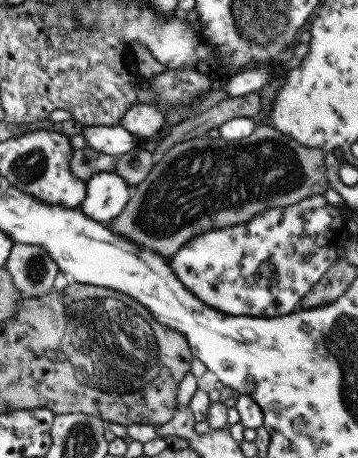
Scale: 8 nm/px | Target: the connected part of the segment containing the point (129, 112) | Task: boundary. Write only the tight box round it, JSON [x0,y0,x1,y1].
[120,104,165,138]

